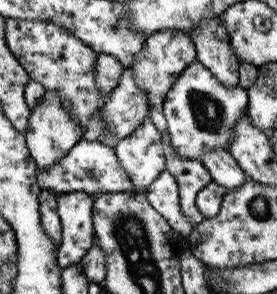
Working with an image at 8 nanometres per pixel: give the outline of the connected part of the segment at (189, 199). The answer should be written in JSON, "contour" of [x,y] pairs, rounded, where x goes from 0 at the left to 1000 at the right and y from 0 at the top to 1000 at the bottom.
{"contour":[[[588,347],[570,361],[545,364],[538,398],[560,432],[581,449],[581,473],[599,537],[599,575],[628,599],[646,636],[646,697],[671,748],[693,769],[722,762],[736,748],[736,731],[708,697],[708,667],[736,639],[769,622],[765,599],[751,578],[715,544],[664,544],[643,534],[632,503],[617,493],[614,459],[603,446],[603,408],[588,384]]]}

